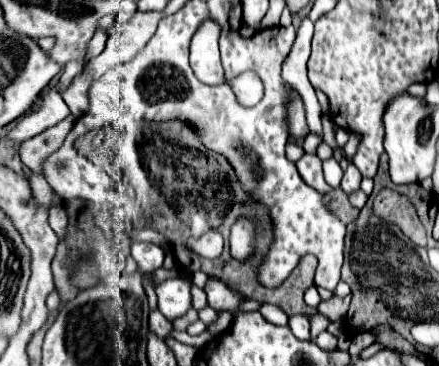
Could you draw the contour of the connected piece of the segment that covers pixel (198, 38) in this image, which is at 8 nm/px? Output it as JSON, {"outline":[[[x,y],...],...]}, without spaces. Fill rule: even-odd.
{"outline":[[[204,21],[191,41],[191,68],[208,85],[225,81],[219,51],[220,27],[214,21]]]}

